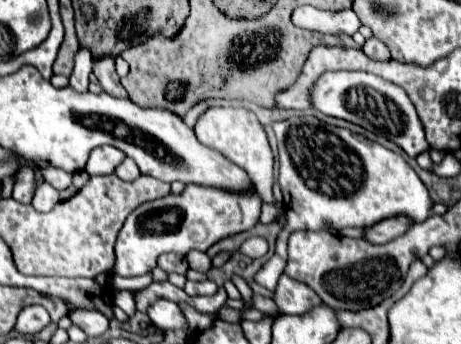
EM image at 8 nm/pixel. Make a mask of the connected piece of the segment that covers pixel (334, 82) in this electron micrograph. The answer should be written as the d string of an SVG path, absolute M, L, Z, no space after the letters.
M346 71L324 73L312 91L312 103L326 115L352 121L376 135L384 135L386 139L402 147L408 157L418 157L428 149L424 127L420 125L420 117L416 115L416 109L412 107L406 91L402 91L394 83L388 83L386 79L380 79L378 75Z

